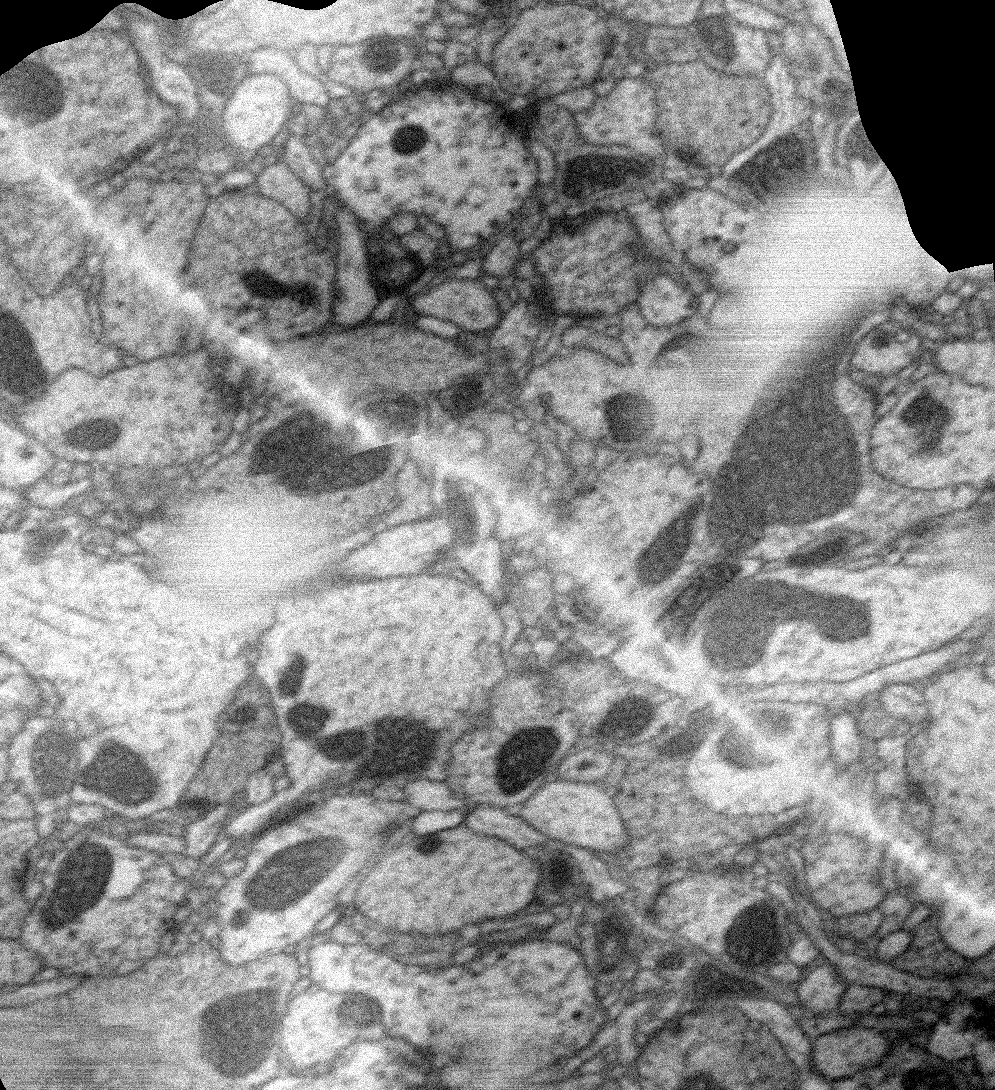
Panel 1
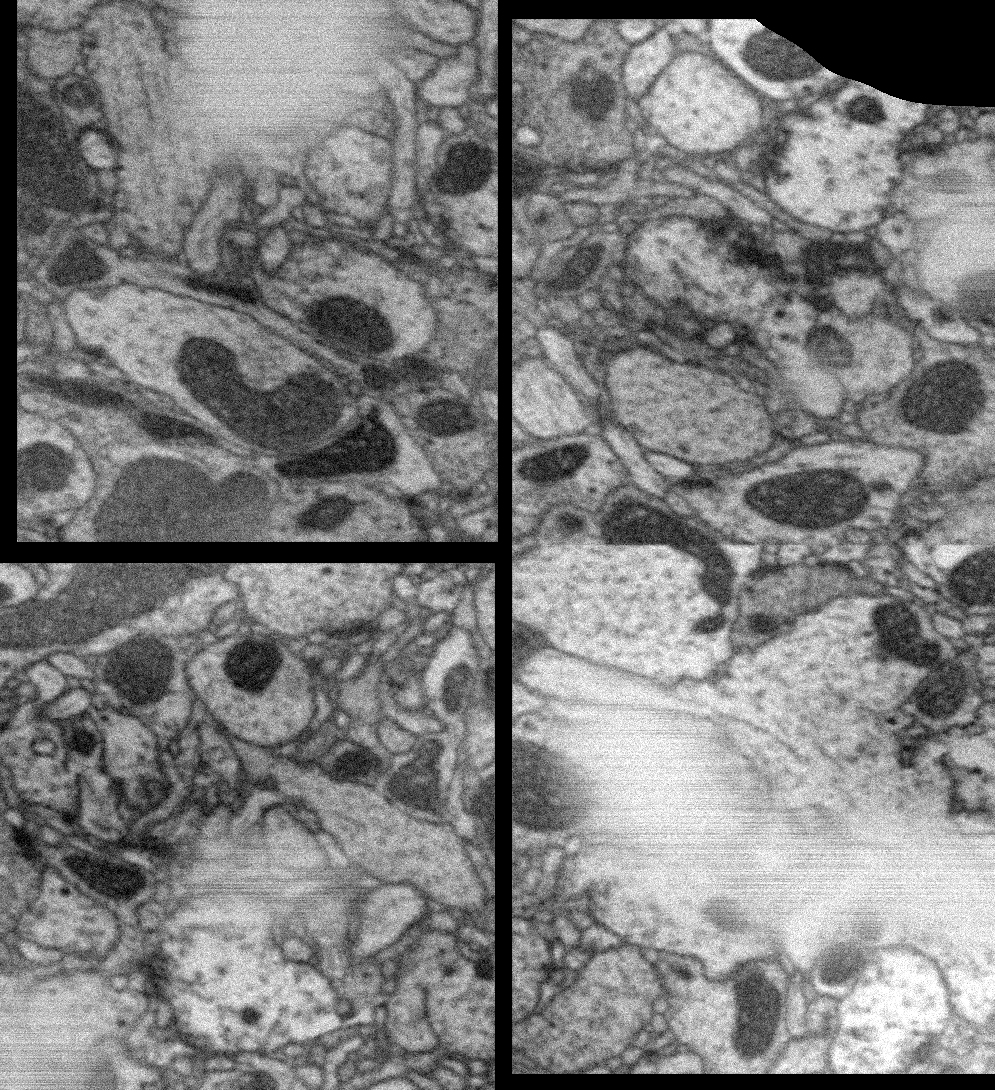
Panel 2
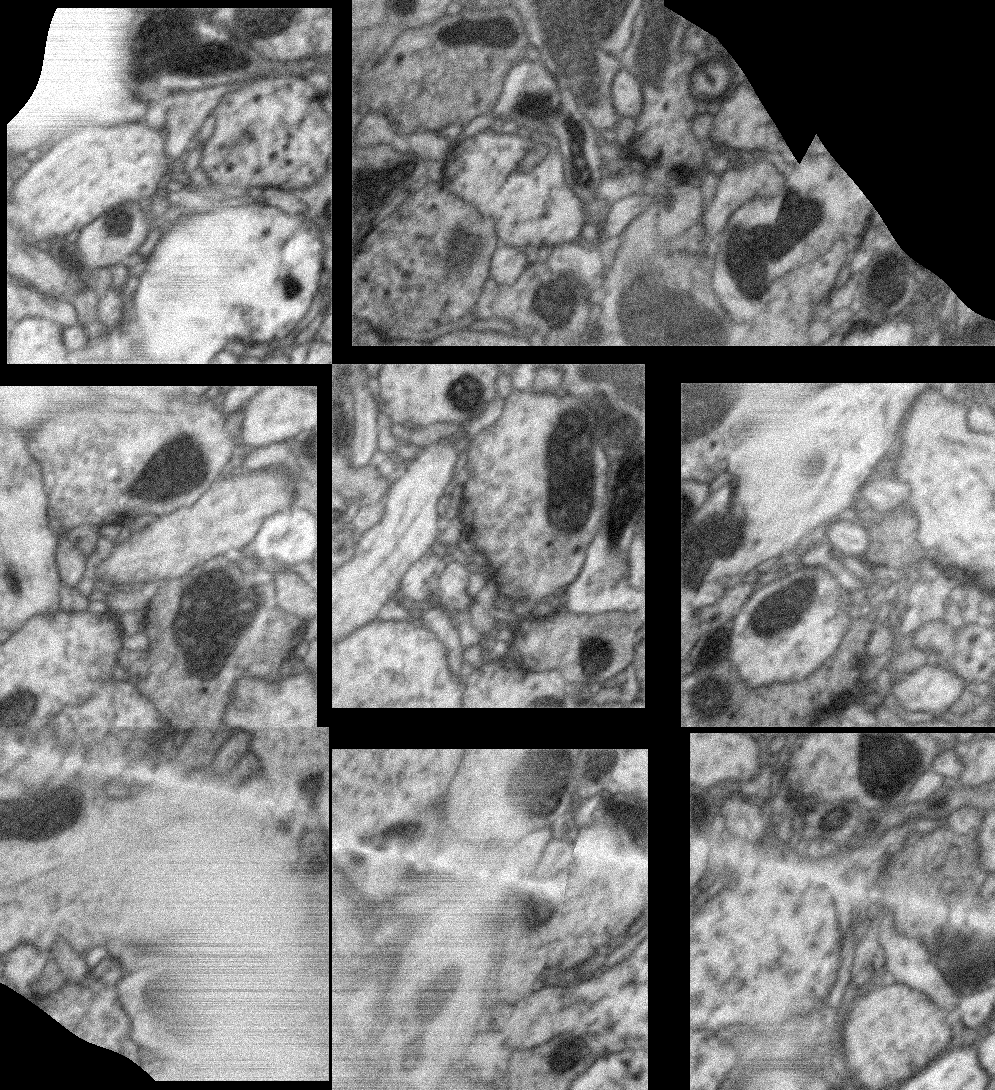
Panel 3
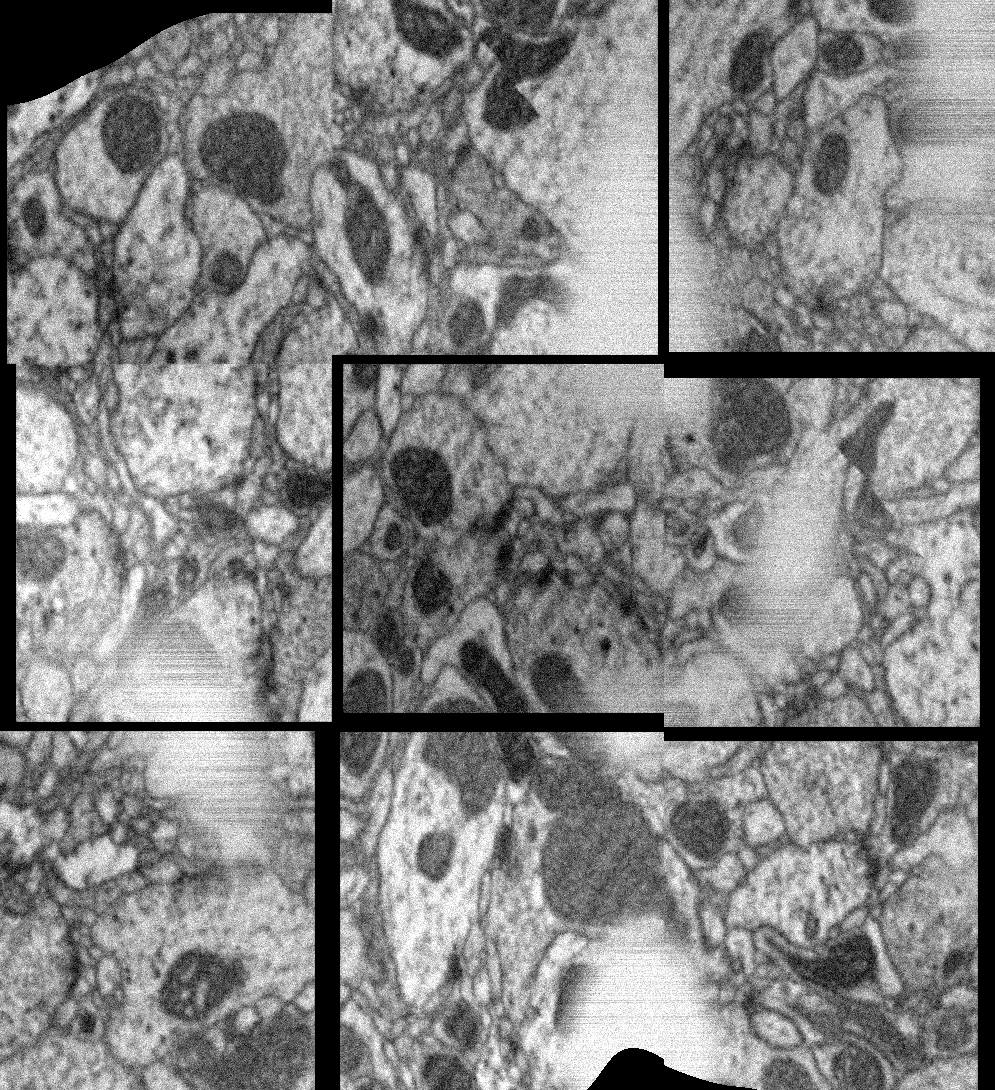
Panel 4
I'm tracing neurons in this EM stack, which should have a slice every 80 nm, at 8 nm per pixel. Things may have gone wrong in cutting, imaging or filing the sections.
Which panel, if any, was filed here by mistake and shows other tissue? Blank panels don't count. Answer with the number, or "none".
none

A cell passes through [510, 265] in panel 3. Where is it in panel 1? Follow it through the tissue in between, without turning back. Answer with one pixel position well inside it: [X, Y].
[662, 302]

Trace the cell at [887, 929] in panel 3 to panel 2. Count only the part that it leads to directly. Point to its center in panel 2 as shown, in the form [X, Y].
[645, 62]

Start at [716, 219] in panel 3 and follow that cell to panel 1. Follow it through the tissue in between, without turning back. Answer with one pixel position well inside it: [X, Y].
[984, 363]

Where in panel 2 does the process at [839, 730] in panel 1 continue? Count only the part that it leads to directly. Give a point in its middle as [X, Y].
[275, 249]

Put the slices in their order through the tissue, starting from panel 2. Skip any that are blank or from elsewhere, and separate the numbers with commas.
2, 1, 4, 3

